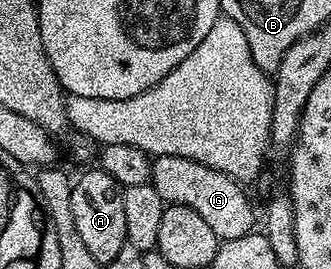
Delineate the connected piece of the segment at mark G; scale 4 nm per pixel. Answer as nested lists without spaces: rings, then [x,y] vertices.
[[[157,155],[151,164],[149,181],[157,189],[157,193],[161,193],[164,204],[176,203],[194,209],[221,241],[245,237],[256,230],[257,211],[251,208],[251,203],[243,192],[246,191],[244,184],[217,169],[209,169],[209,165],[201,165],[189,157]]]

